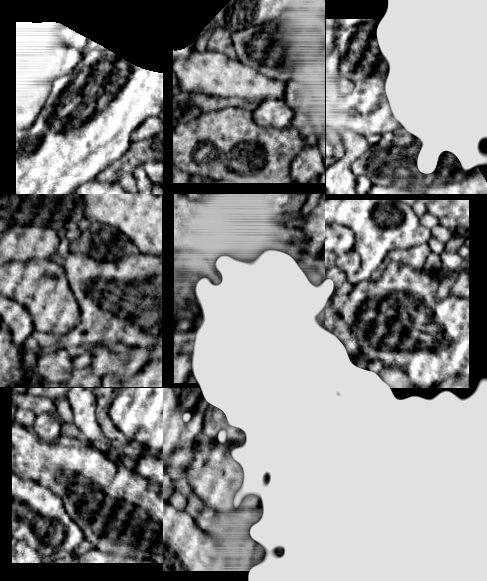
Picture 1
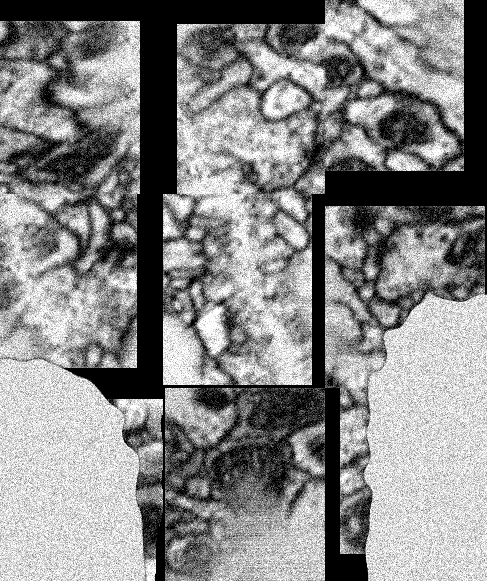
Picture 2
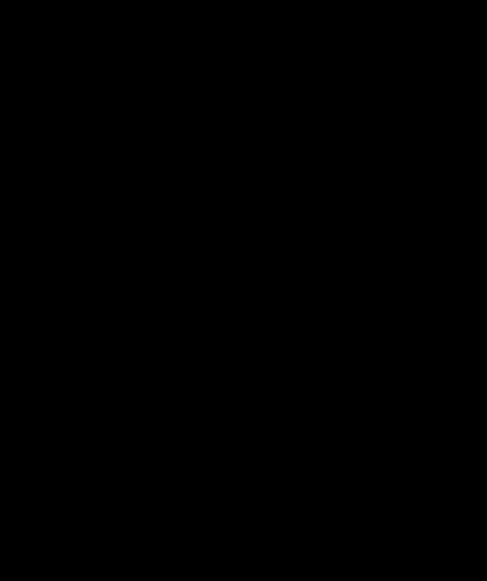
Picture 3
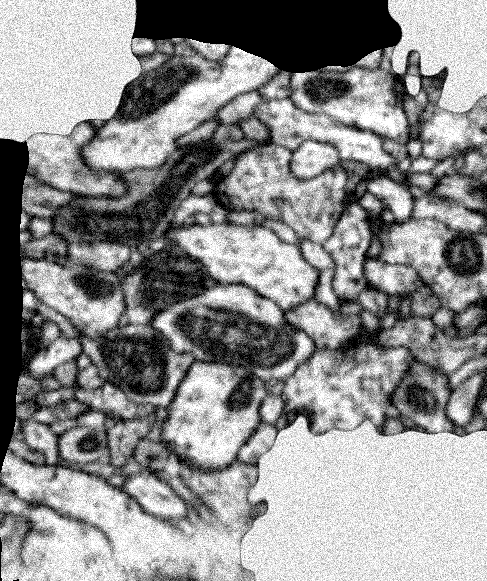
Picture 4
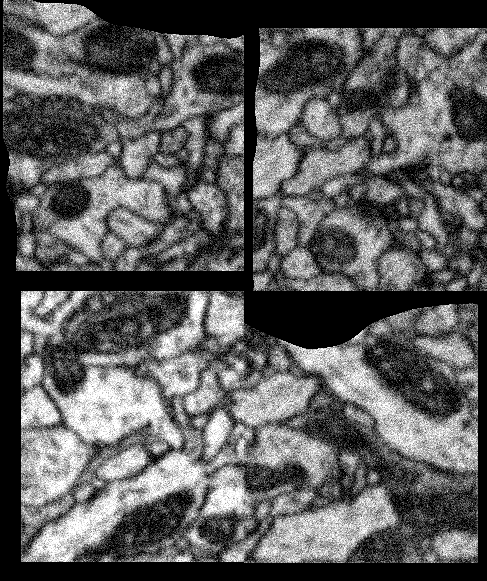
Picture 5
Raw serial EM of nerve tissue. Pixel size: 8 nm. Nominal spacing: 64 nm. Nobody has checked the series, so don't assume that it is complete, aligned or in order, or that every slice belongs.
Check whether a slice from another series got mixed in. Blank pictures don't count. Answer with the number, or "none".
none

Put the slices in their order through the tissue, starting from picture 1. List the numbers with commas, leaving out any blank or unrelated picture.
1, 5, 4, 2

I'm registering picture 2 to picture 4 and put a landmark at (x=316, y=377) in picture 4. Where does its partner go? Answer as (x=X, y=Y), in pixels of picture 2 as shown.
(x=71, y=275)

